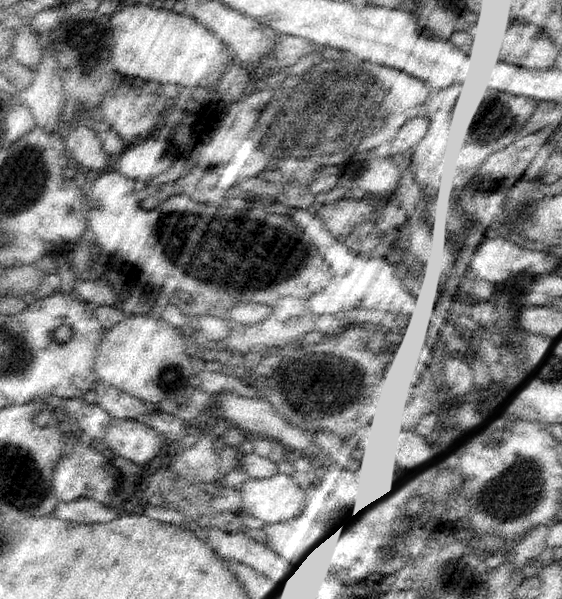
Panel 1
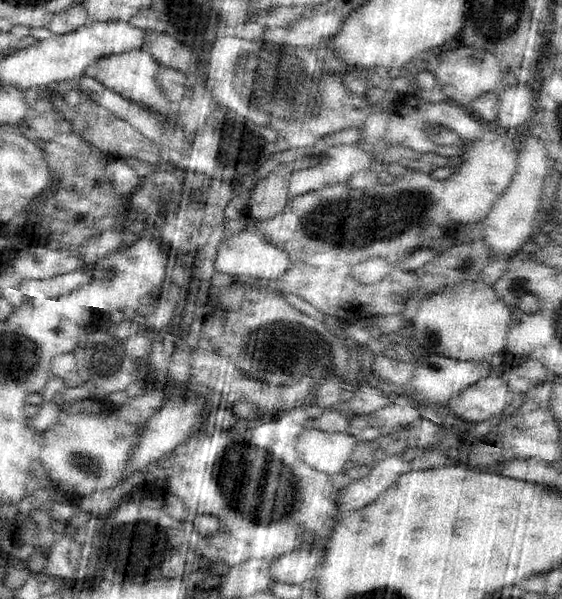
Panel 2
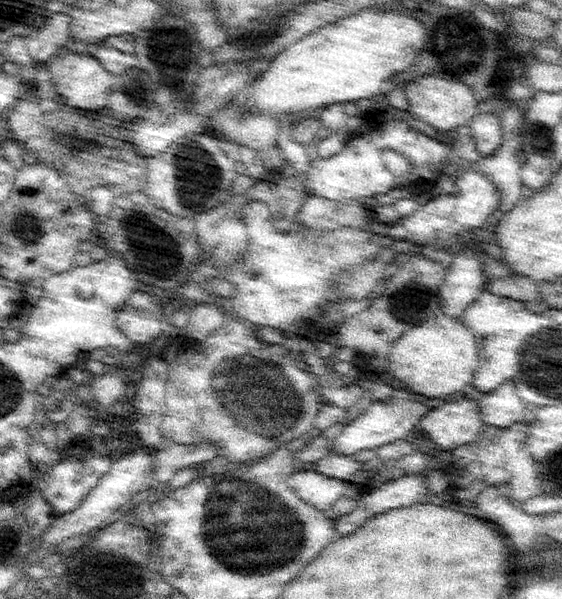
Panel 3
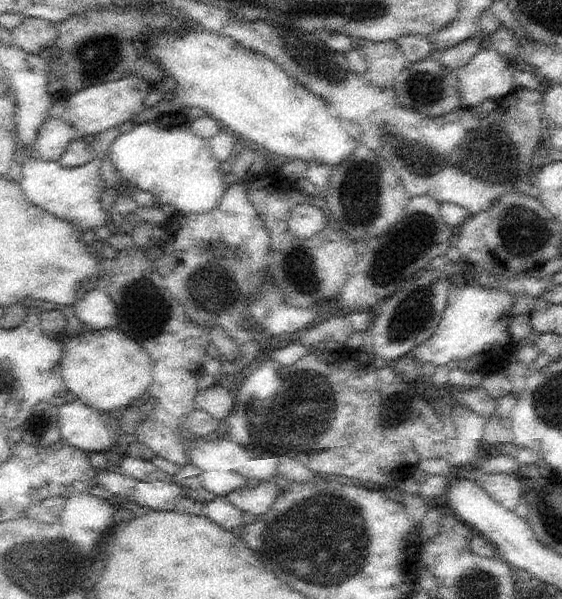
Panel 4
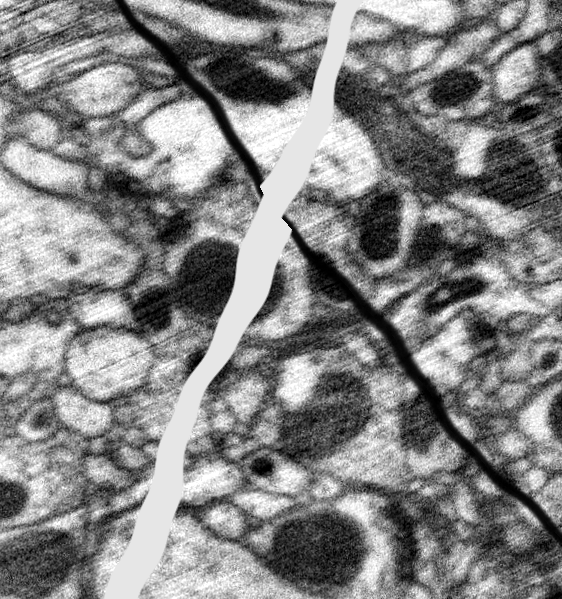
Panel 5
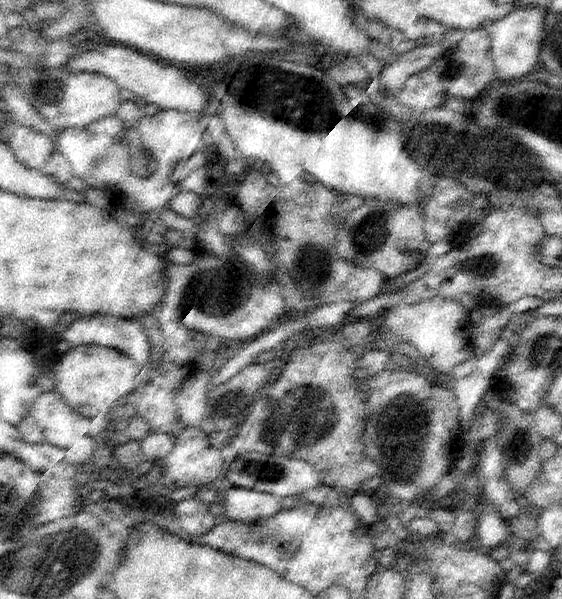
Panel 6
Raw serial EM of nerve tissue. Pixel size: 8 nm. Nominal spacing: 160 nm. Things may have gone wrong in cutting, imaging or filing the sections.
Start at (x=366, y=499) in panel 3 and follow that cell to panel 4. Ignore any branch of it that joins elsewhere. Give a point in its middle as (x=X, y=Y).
(x=151, y=489)

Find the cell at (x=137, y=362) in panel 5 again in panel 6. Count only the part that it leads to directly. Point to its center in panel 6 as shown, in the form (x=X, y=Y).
(x=95, y=380)

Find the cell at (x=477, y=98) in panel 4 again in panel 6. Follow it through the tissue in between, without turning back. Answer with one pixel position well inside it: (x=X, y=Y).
(x=516, y=40)

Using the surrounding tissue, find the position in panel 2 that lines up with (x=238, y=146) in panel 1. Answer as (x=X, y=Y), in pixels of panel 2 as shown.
(x=351, y=114)

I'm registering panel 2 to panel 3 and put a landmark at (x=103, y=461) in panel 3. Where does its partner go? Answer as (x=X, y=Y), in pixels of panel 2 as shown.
(x=122, y=431)

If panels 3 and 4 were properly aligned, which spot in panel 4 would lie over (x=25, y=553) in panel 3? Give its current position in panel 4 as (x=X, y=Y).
(x=554, y=557)

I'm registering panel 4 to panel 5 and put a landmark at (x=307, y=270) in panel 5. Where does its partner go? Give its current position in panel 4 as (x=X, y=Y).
(x=266, y=275)

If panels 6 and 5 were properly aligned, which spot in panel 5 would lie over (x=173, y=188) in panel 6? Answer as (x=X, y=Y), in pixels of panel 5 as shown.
(x=175, y=169)

